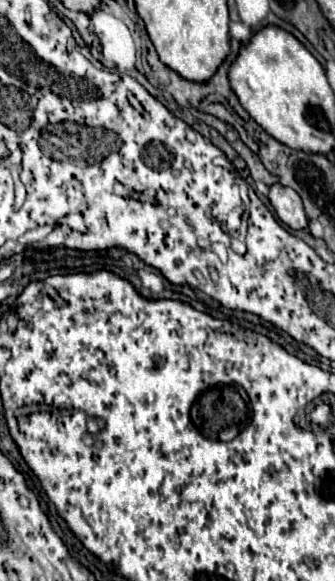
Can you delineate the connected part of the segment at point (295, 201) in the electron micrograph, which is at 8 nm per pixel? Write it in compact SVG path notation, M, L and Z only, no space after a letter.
M272 184L268 188L268 200L272 204L272 208L276 210L278 218L288 224L292 230L302 230L308 226L308 218L302 206L300 196L282 184Z

